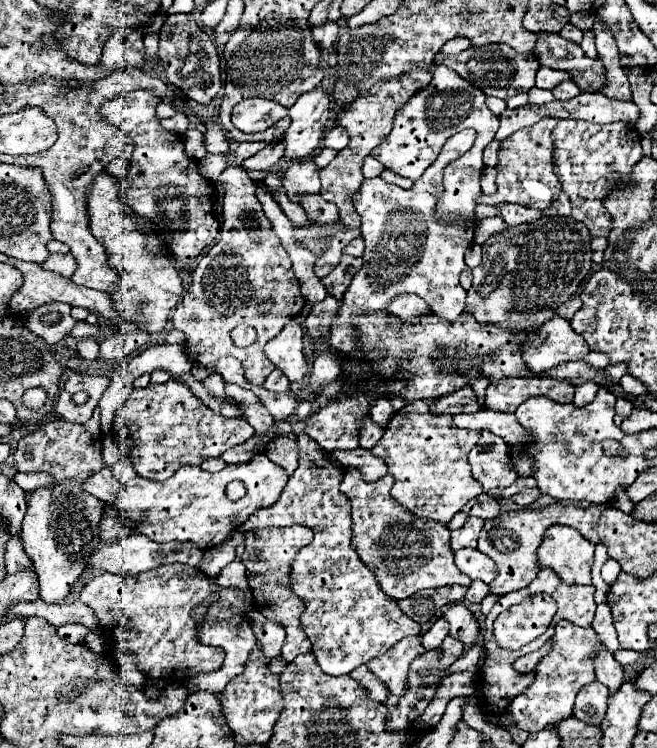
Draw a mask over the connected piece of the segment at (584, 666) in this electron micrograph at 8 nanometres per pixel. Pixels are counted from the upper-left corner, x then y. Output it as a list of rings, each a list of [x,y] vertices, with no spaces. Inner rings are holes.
[[[560,620],[554,626],[554,636],[550,640],[552,640],[552,648],[538,662],[536,680],[532,682],[530,688],[526,688],[526,692],[518,694],[512,700],[512,704],[506,712],[508,718],[514,720],[514,726],[520,730],[526,730],[526,732],[540,732],[544,728],[552,728],[554,724],[570,718],[574,700],[576,700],[580,688],[596,680],[594,664],[592,664],[590,656],[596,650],[596,644],[600,640],[598,640],[598,634],[594,632],[594,628],[578,628],[578,626],[570,624],[568,620]]]

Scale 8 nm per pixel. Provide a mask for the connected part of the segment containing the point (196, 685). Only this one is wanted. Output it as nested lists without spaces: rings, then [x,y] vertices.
[[[236,616],[228,622],[206,622],[202,626],[200,636],[198,636],[200,642],[210,644],[210,646],[222,646],[222,650],[226,652],[226,658],[218,672],[202,674],[190,680],[188,682],[190,692],[208,690],[208,692],[220,694],[232,678],[244,672],[248,656],[252,648],[256,646],[256,638],[252,630],[238,630],[240,624],[242,624],[242,618]]]

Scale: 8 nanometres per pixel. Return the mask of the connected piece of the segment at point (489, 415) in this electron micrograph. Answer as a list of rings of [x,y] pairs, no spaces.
[[[482,408],[474,416],[464,413],[452,416],[452,424],[456,428],[469,430],[488,428],[490,432],[502,436],[508,444],[512,444],[516,448],[528,448],[532,442],[532,434],[528,430],[524,430],[524,426],[516,420],[514,414],[500,414],[500,412]]]

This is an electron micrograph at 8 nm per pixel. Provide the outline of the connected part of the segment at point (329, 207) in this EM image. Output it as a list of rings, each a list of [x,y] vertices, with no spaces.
[[[320,194],[306,196],[302,200],[302,208],[306,210],[306,216],[310,218],[310,222],[316,222],[318,226],[334,226],[334,224],[340,222],[338,208],[330,202],[322,200]]]

